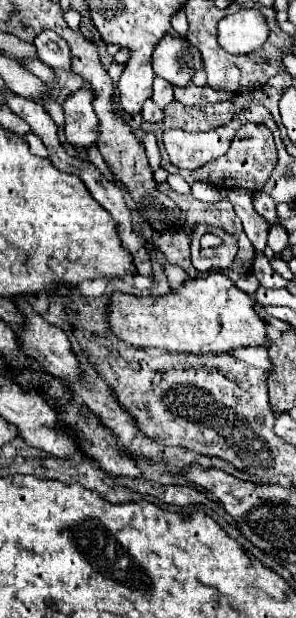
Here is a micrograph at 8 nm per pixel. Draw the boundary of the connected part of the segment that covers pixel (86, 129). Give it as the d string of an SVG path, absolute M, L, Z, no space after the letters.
M80 88L72 92L62 104L66 116L66 140L76 150L92 148L98 142L100 128L92 104L94 92L90 88Z

